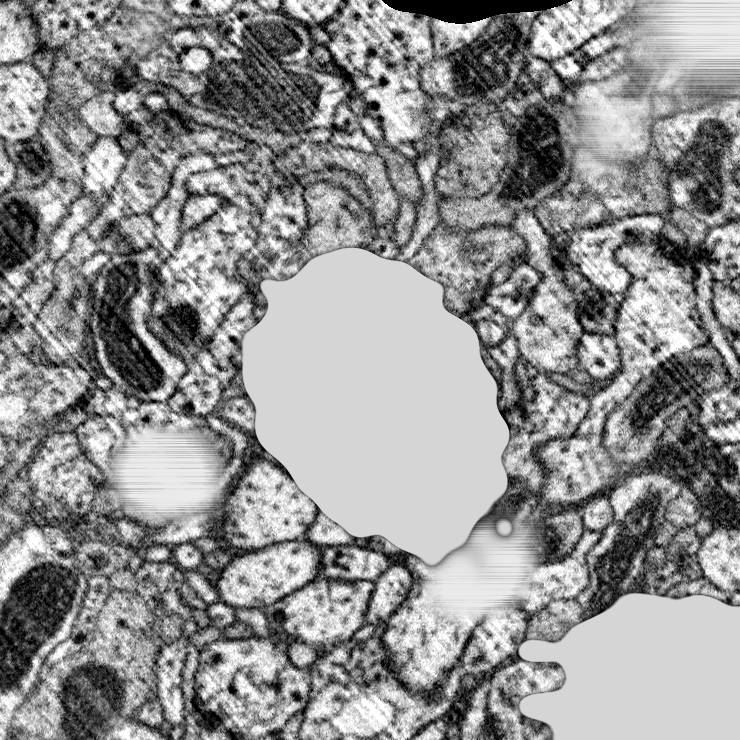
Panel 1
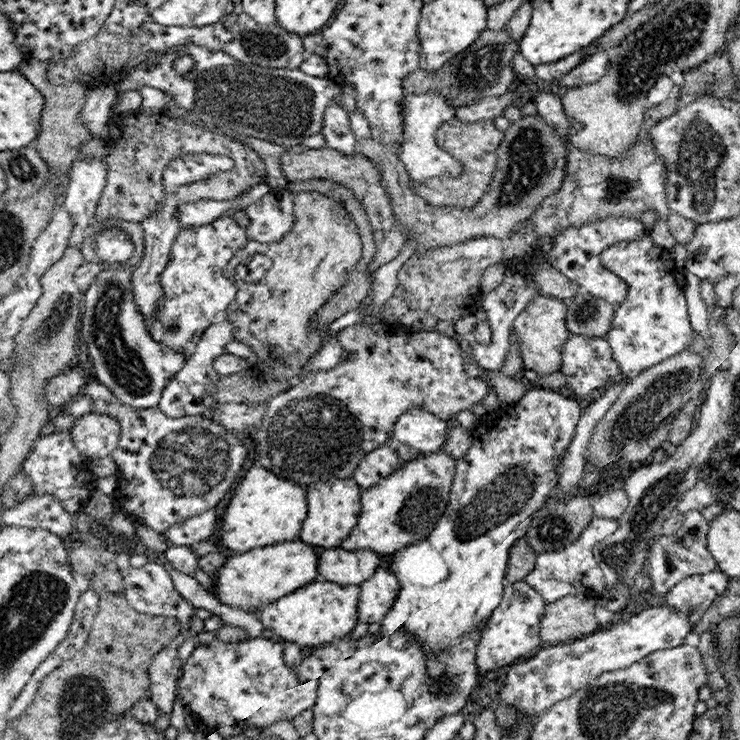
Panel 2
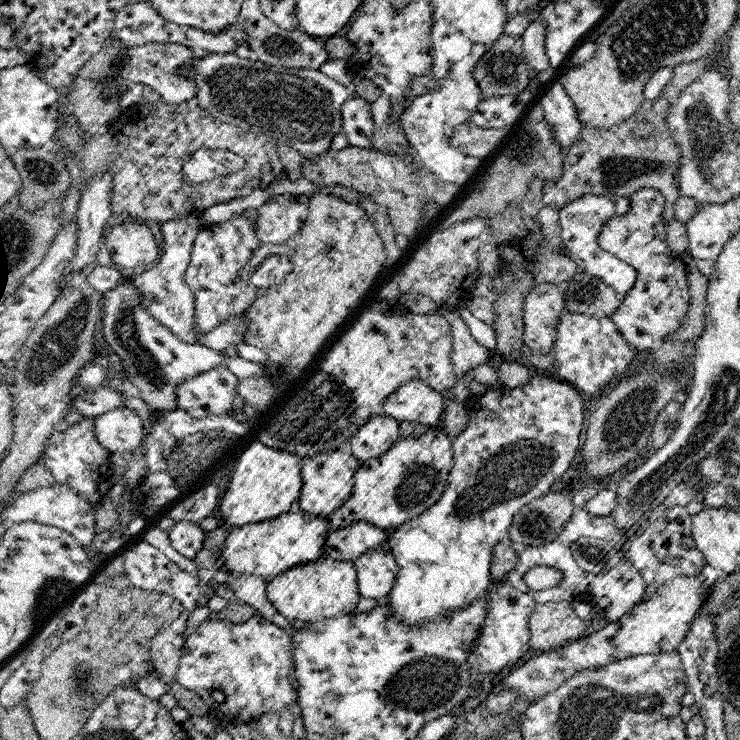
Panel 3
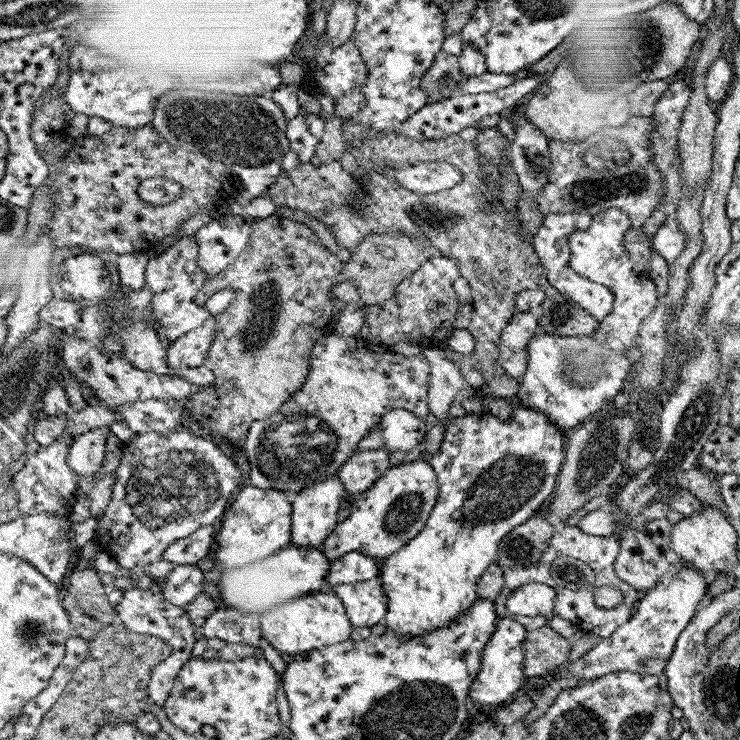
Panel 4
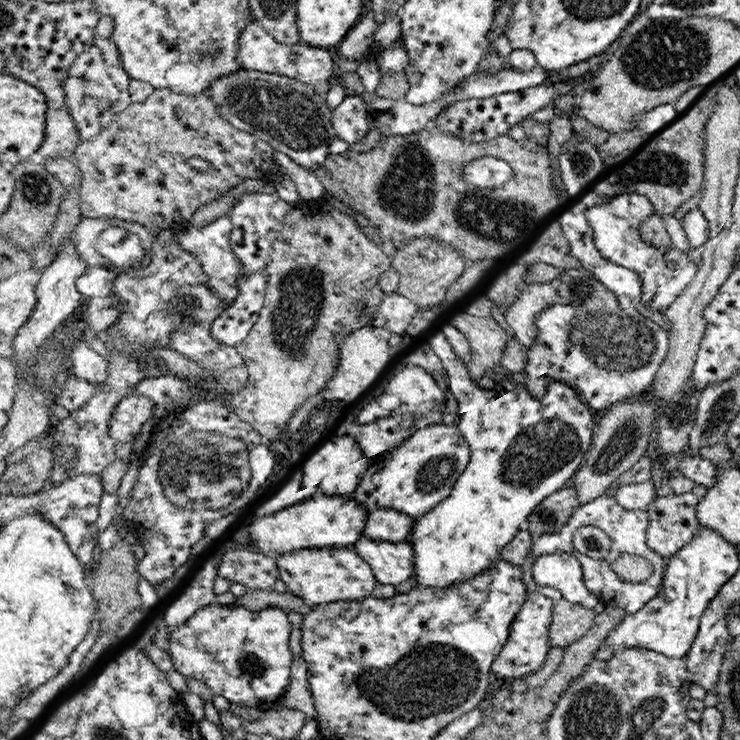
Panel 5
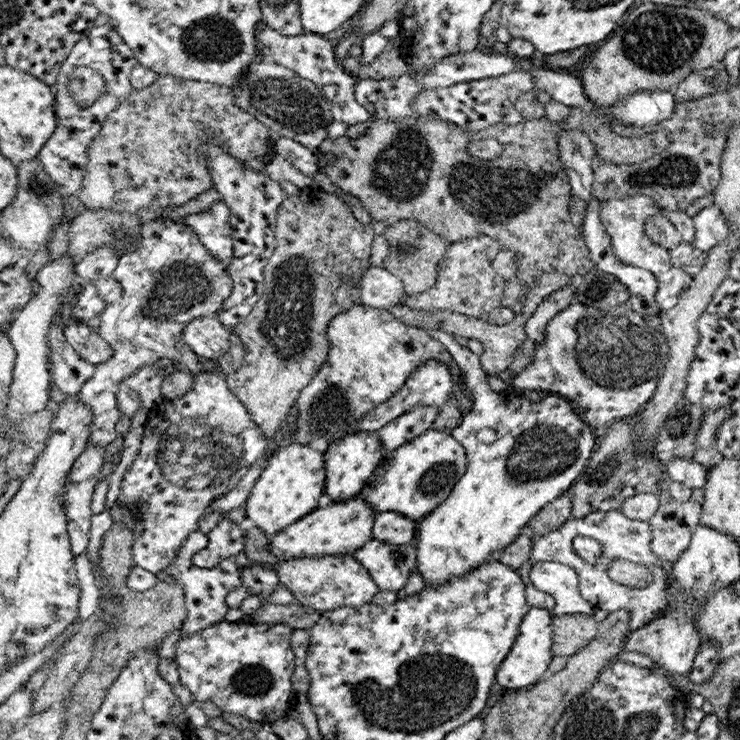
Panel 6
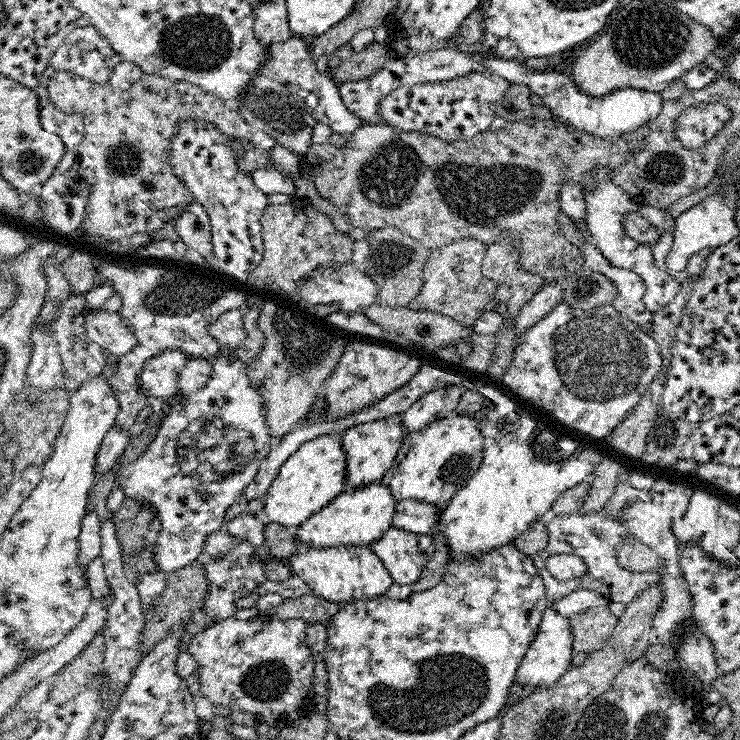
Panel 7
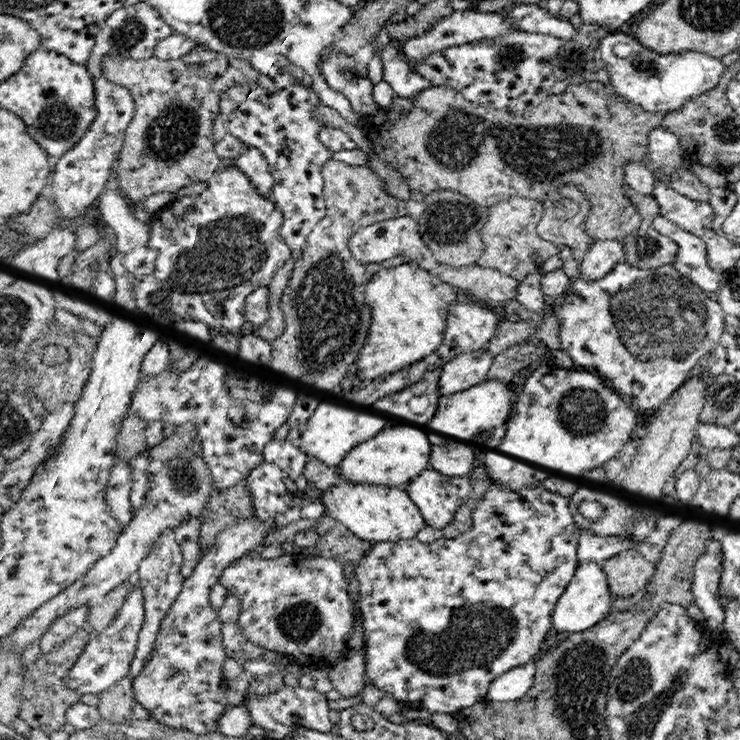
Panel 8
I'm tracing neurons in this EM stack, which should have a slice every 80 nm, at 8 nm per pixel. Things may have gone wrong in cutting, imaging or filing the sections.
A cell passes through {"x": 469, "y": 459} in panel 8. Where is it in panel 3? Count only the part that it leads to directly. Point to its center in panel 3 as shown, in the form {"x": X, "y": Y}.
{"x": 349, "y": 544}

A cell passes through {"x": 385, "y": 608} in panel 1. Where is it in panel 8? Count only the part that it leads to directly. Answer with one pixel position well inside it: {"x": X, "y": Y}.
{"x": 439, "y": 497}

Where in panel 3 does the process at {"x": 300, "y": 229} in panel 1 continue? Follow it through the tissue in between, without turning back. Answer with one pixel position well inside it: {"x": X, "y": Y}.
{"x": 281, "y": 219}

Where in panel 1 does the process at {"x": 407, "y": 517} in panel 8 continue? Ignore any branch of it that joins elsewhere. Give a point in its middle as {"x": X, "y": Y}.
{"x": 327, "y": 612}

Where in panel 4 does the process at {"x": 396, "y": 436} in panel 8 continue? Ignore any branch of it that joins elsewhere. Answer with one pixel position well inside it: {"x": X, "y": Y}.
{"x": 295, "y": 573}

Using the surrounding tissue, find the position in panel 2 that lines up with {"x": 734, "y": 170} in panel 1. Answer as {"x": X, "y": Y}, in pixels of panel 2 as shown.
{"x": 724, "y": 177}

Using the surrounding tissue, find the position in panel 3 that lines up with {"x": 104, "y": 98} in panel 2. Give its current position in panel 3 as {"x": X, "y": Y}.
{"x": 118, "y": 95}

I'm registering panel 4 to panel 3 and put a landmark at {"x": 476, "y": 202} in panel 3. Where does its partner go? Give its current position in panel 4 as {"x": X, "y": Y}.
{"x": 450, "y": 237}

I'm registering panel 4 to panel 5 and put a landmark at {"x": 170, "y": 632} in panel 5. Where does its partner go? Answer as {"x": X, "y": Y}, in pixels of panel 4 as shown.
{"x": 159, "y": 688}

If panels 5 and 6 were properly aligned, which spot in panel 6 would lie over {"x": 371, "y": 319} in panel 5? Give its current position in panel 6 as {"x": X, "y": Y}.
{"x": 364, "y": 299}

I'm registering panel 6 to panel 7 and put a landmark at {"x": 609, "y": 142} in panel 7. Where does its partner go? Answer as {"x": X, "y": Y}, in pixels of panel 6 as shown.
{"x": 623, "y": 142}

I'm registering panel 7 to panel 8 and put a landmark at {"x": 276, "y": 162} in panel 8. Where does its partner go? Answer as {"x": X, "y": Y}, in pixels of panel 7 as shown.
{"x": 214, "y": 208}

